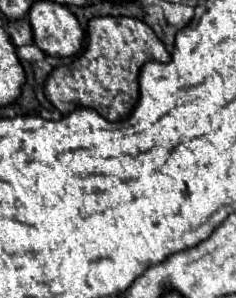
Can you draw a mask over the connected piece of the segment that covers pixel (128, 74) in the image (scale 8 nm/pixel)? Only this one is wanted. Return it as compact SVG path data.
M92 17L88 21L88 45L84 53L70 65L52 69L46 79L44 93L48 101L62 113L68 115L74 109L90 107L96 109L108 121L126 119L138 101L138 73L146 61L170 59L162 41L154 31L134 17Z

